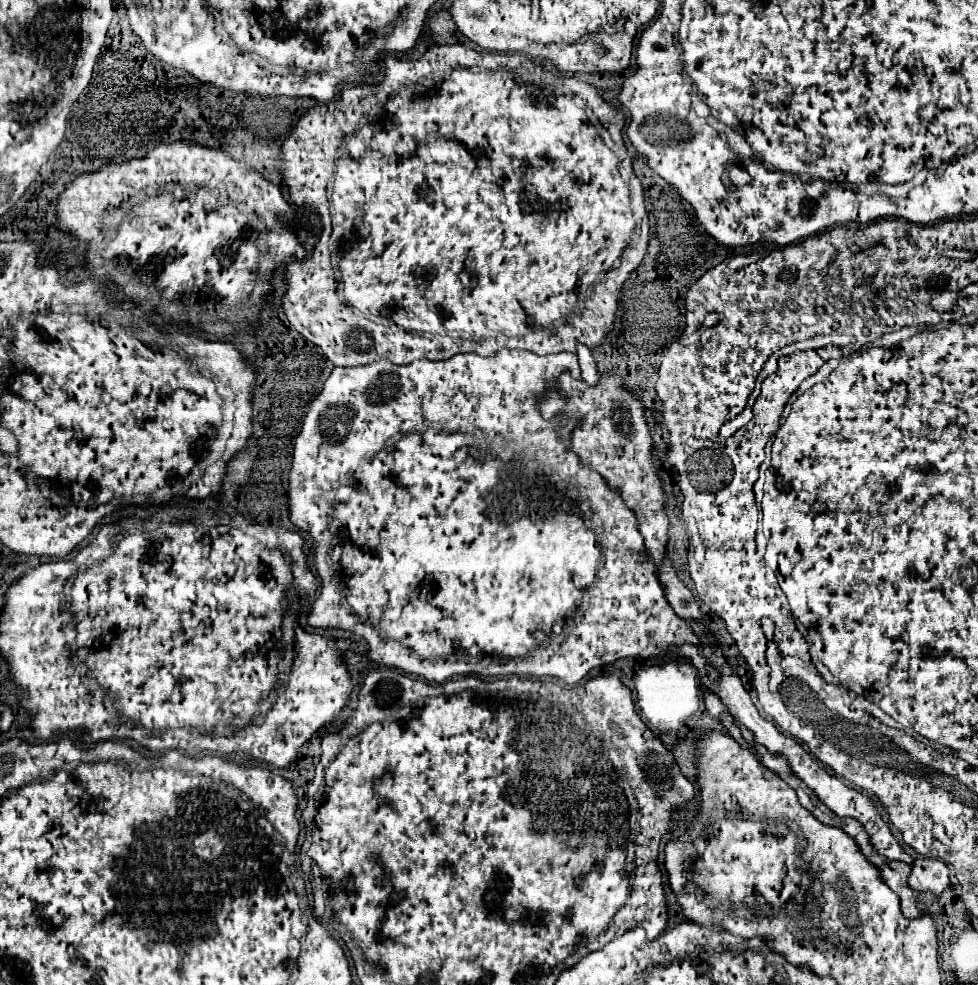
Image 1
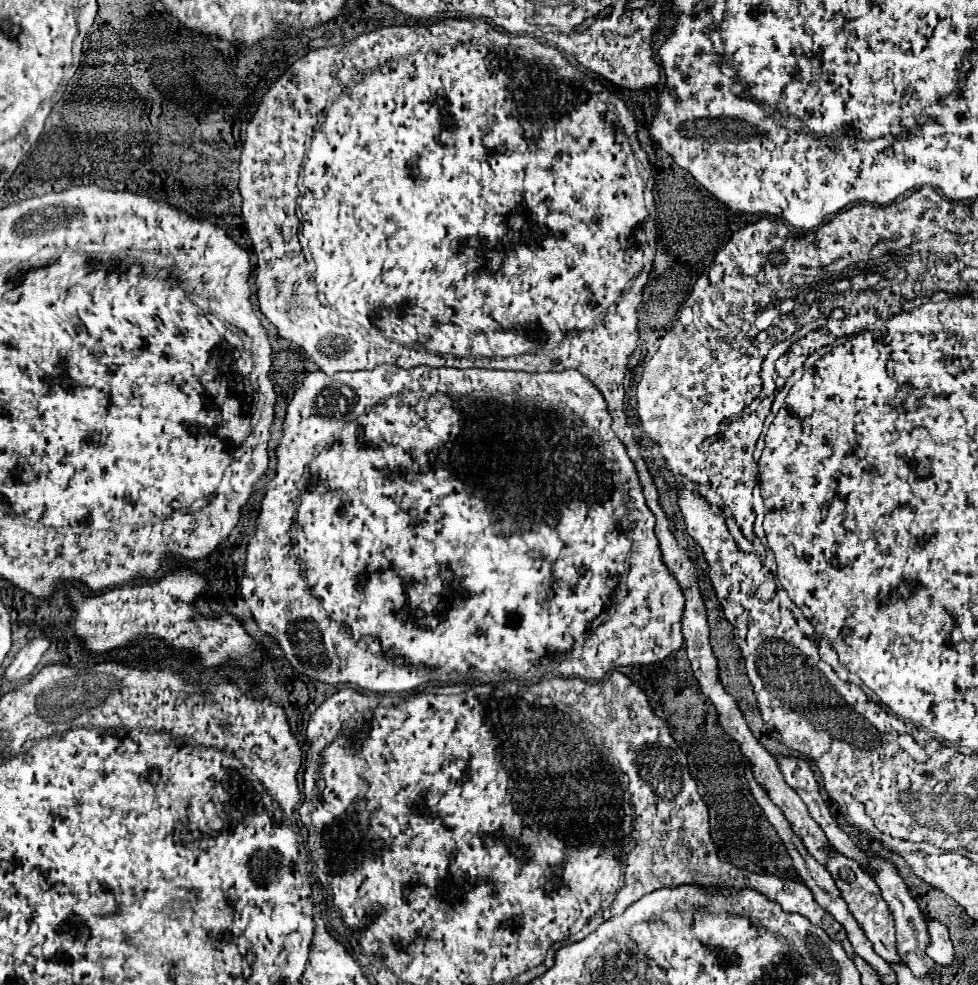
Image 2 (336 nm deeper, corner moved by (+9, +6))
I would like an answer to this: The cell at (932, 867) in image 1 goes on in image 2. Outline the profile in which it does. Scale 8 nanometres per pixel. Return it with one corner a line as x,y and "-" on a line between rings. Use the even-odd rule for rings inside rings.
923,915
927,923
927,933
929,933
929,945
927,945
927,955
939,963
939,965
949,965
953,961
953,943
949,939
947,927
929,915

